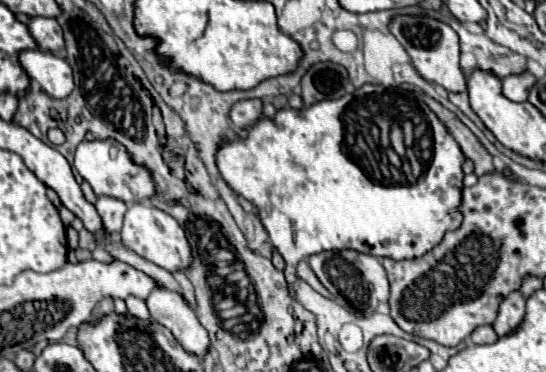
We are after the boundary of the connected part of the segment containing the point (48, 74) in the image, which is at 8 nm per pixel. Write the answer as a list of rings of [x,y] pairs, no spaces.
[[[25,50],[19,56],[21,66],[29,74],[31,80],[37,80],[39,86],[51,96],[51,98],[67,98],[73,90],[73,72],[71,66],[51,54],[41,50]]]

